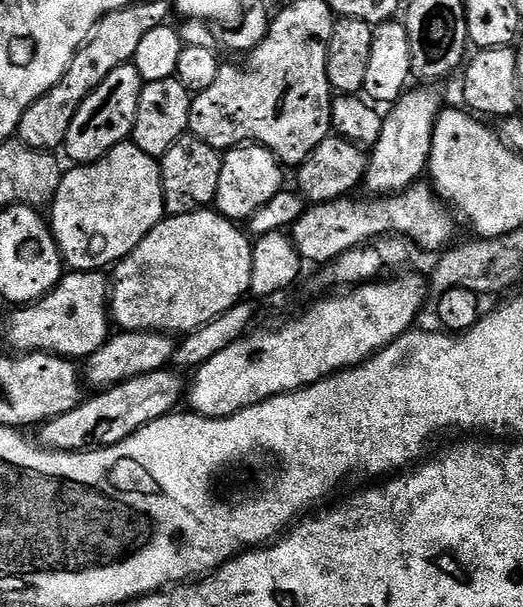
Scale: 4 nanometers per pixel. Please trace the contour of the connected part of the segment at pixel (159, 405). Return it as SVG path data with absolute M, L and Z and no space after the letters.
M165 367L150 375L138 375L121 385L113 385L110 389L97 392L96 397L81 400L74 411L66 411L66 415L58 415L54 419L39 426L39 444L45 449L56 449L59 453L79 453L103 447L117 445L125 441L132 433L136 433L146 423L154 419L167 417L177 408L176 405L186 393L186 381L179 372Z

